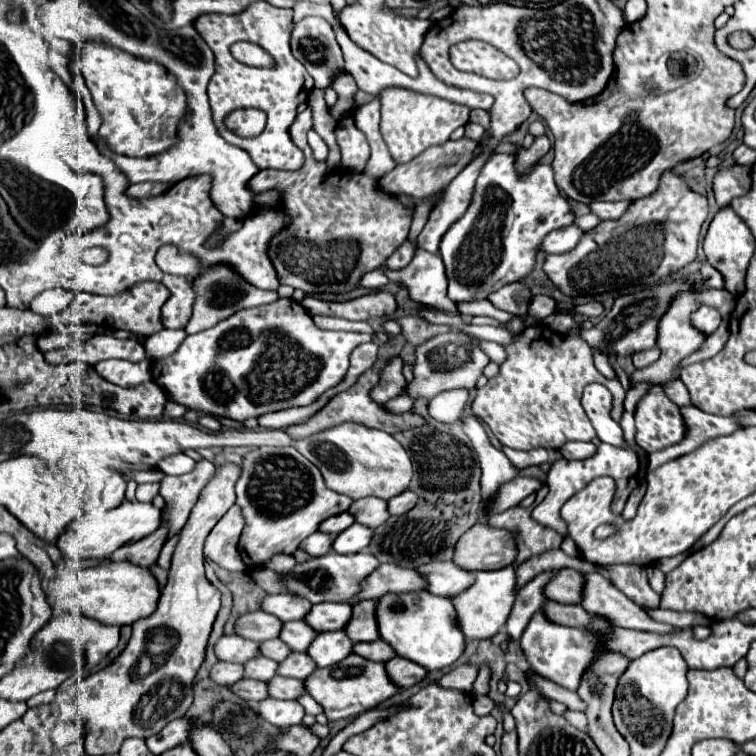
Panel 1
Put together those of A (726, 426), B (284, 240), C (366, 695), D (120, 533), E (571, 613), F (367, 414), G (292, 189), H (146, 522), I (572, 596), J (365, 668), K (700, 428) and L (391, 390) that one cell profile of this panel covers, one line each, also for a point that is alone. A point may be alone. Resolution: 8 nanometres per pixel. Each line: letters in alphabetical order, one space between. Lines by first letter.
A K
B G
C J
D H
E
F
I
L

